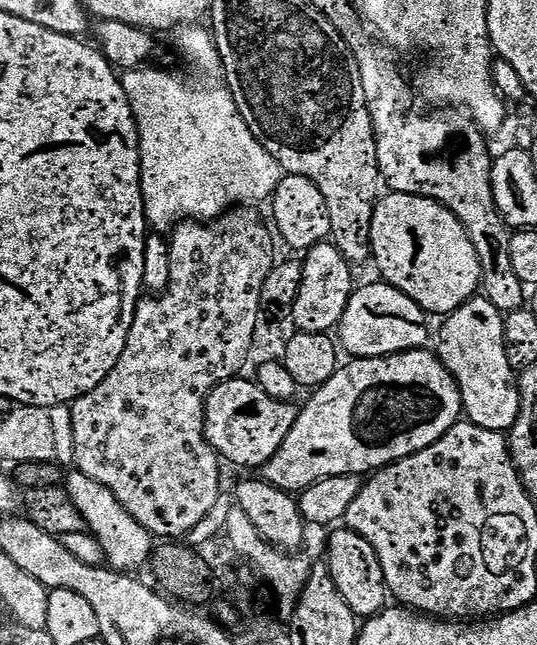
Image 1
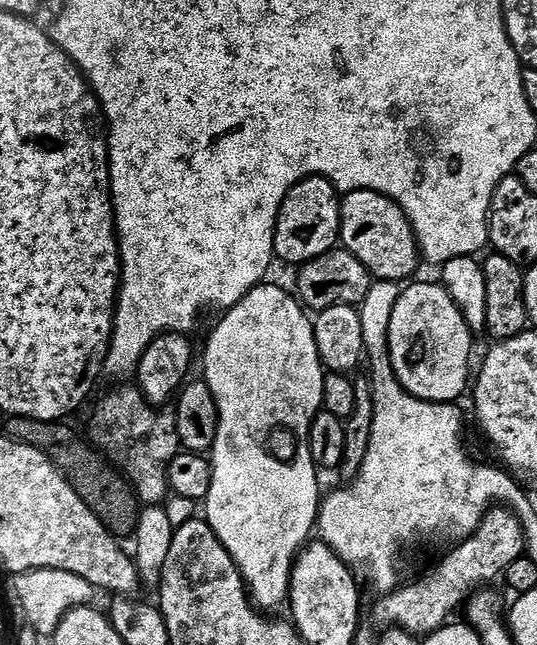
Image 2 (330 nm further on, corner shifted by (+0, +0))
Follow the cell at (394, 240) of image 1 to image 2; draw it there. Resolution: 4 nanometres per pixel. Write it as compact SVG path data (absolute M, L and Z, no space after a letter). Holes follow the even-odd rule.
M350 192L340 206L340 239L347 252L354 254L380 282L407 281L422 264L422 253L408 216L380 192Z

